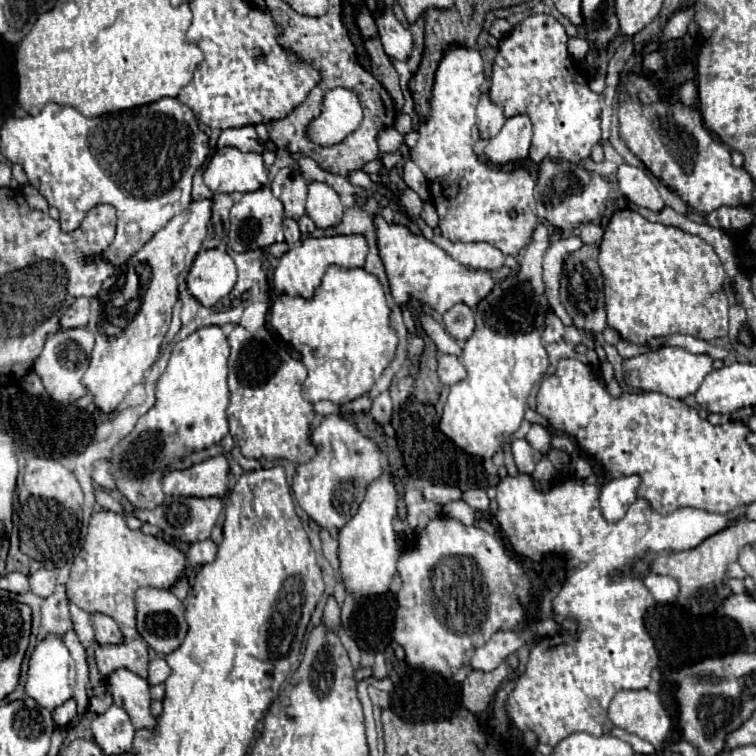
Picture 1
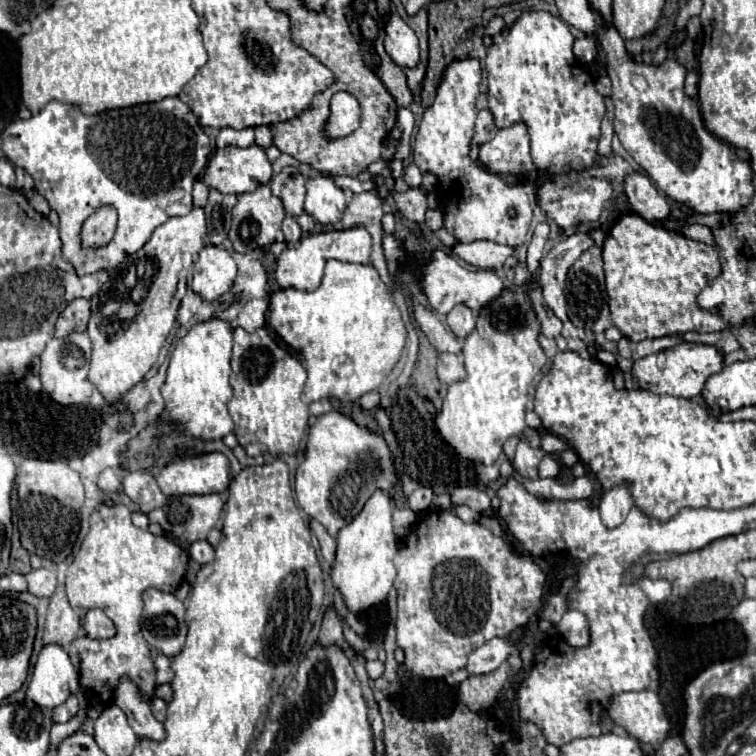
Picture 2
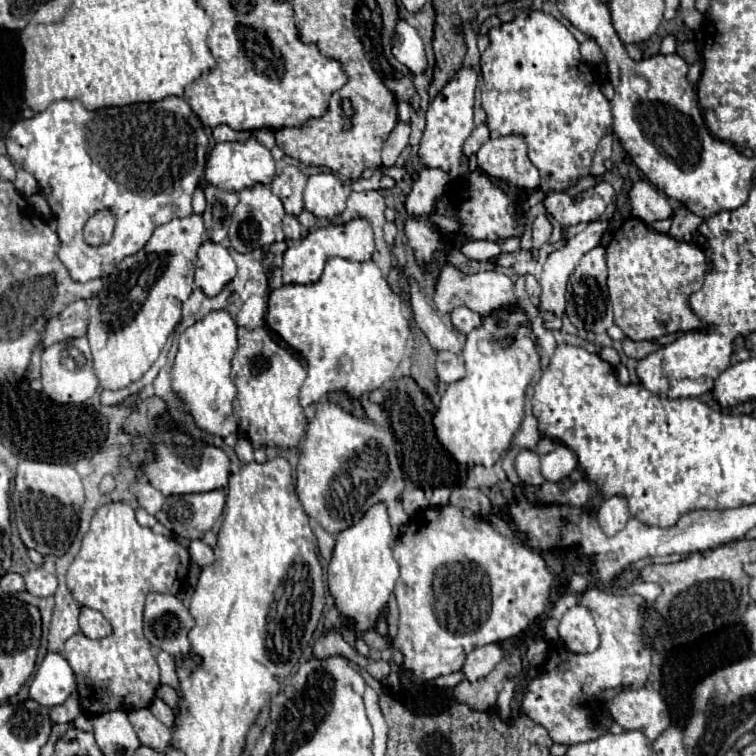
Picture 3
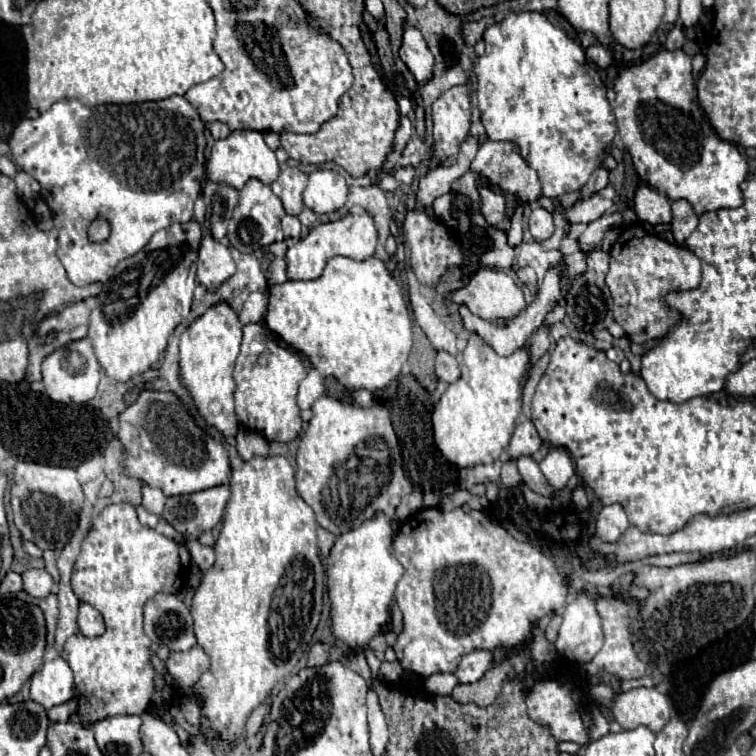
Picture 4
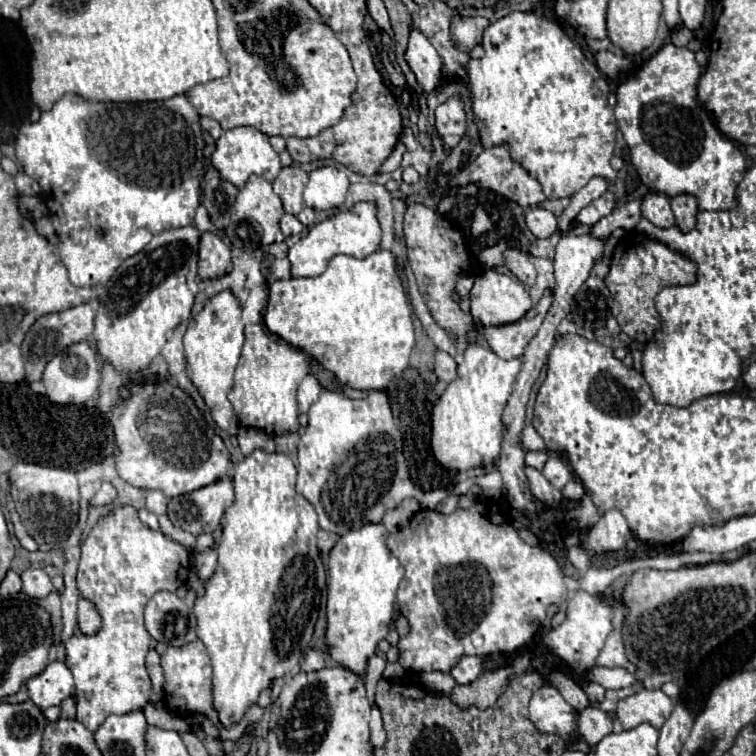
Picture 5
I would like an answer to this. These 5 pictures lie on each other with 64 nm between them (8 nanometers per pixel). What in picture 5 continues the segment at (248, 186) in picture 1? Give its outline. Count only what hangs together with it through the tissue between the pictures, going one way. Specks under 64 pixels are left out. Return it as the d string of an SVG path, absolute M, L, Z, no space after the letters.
M240 126L240 128L226 130L216 140L216 152L212 154L212 164L220 172L220 176L224 180L230 180L236 188L242 188L252 174L258 174L272 182L282 168L278 152L270 146L270 138L252 126Z

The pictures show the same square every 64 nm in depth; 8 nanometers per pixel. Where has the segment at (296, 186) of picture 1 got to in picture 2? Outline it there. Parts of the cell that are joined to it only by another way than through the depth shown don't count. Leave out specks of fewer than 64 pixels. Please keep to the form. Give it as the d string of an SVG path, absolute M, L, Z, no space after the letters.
M286 166L280 174L276 174L270 182L272 194L276 194L288 216L298 218L304 212L304 194L306 194L306 178L294 168Z

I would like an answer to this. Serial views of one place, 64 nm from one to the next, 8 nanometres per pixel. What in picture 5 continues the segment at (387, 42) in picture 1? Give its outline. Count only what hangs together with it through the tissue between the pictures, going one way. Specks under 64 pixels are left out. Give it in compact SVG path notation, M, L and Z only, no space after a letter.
M420 30L410 32L406 60L412 68L412 72L418 78L418 84L424 88L424 92L436 92L436 88L444 82L442 76L442 58L436 54L434 46L420 34Z

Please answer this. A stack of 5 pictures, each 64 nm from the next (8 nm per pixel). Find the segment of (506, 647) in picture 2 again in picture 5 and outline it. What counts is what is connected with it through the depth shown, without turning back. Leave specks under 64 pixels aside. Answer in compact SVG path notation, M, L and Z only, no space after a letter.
M464 656L452 670L450 676L456 684L470 684L482 672L482 658L478 656Z

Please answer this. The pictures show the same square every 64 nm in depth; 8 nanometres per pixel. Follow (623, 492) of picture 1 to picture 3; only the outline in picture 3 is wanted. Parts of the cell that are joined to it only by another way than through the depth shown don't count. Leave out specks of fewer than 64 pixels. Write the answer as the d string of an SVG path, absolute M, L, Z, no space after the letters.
M612 496L612 498L604 500L600 510L598 510L600 528L608 536L618 534L626 526L628 518L630 518L630 514L628 514L628 508L626 508L626 500L618 498L618 496Z

